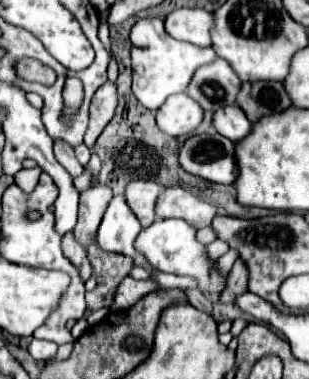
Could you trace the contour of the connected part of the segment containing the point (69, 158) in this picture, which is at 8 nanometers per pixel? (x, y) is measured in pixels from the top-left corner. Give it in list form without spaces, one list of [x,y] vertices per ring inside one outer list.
[[[56,140],[56,142],[54,142],[54,156],[56,156],[56,160],[68,170],[68,174],[70,174],[72,178],[76,178],[76,176],[82,174],[84,166],[76,160],[74,150],[72,150],[70,144],[66,144],[66,142],[62,142],[62,140]]]

